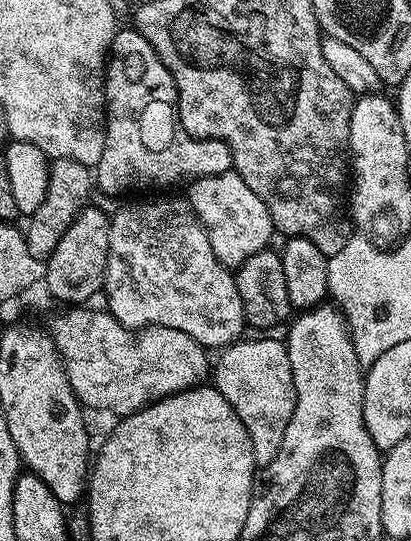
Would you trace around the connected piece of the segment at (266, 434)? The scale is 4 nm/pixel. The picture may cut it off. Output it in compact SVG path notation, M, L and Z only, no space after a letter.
M257 335L254 341L238 339L220 350L221 357L211 369L211 381L218 391L231 403L235 415L247 427L247 435L251 435L251 447L258 466L264 467L275 459L279 447L283 443L283 431L287 431L287 423L291 423L291 415L295 411L295 379L291 375L291 359L287 359L284 340L273 338L273 335Z

